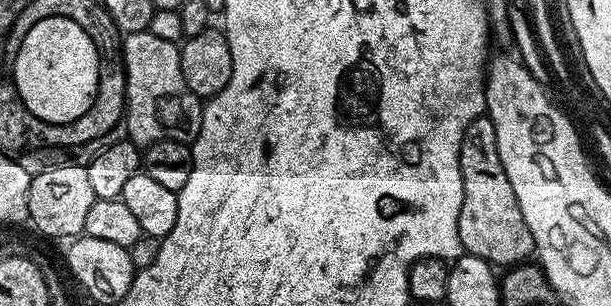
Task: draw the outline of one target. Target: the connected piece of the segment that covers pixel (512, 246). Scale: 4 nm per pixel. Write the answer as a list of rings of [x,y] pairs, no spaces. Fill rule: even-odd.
[[[489,117],[474,119],[465,129],[459,150],[463,200],[459,214],[459,236],[464,252],[481,257],[499,269],[510,269],[532,258],[535,251],[533,233],[521,217],[521,205],[509,177],[505,177],[505,165],[497,153],[497,133]]]

